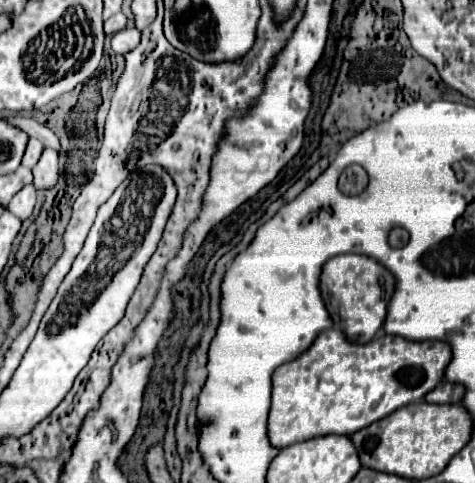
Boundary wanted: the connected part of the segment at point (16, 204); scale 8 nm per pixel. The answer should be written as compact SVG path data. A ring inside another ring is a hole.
M25 184L15 196L13 200L9 202L9 210L13 214L17 214L21 220L29 218L31 212L33 212L33 206L35 206L35 186L33 184Z

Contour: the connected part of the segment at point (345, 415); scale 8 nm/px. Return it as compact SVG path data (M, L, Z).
M339 328L323 330L309 350L273 372L269 442L275 448L285 448L327 434L349 436L401 406L423 400L443 380L449 360L449 344L437 340L411 342L401 336L379 334L369 344L351 344Z

